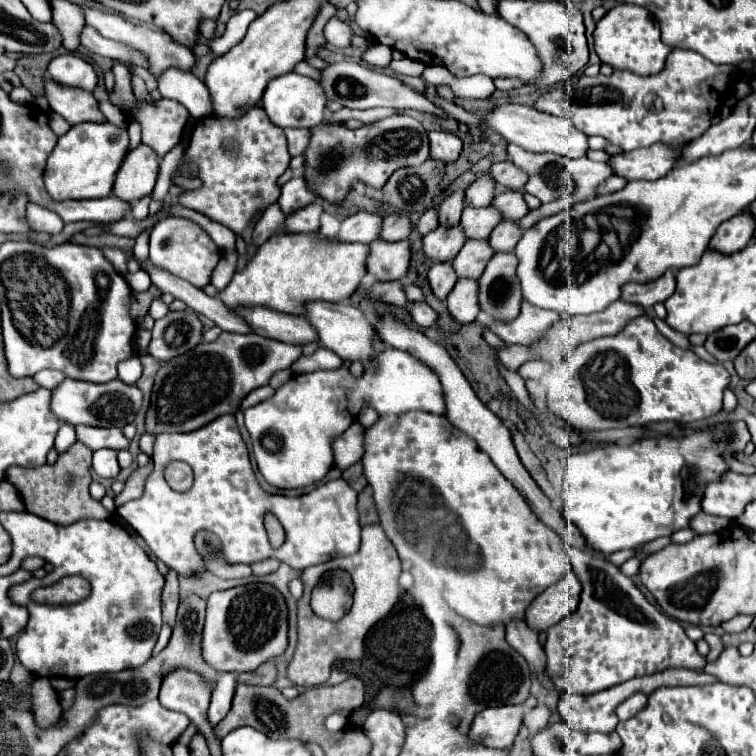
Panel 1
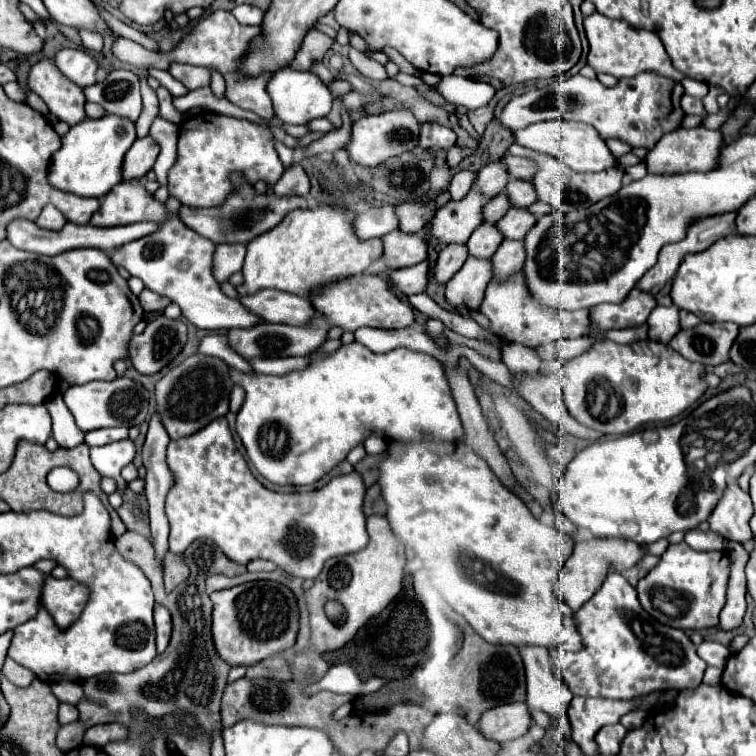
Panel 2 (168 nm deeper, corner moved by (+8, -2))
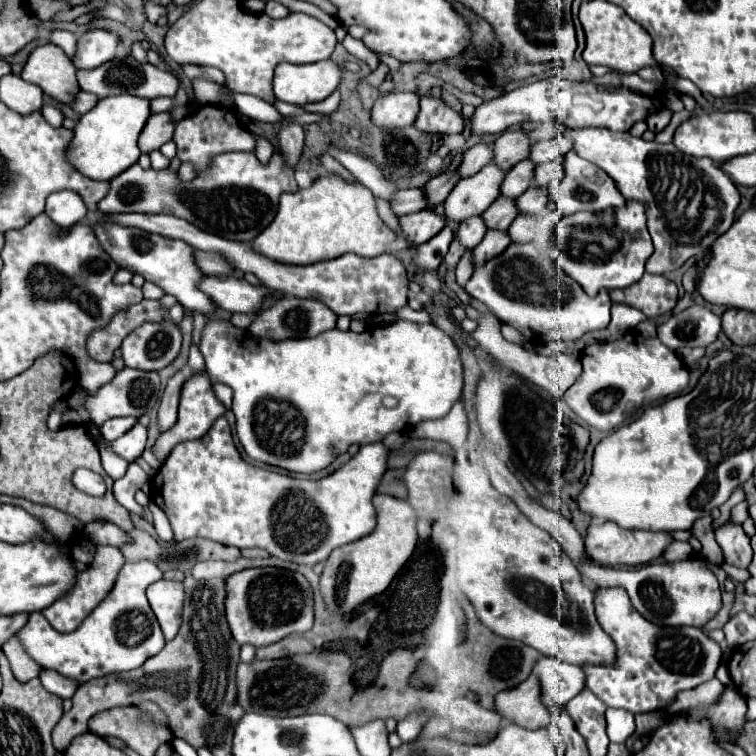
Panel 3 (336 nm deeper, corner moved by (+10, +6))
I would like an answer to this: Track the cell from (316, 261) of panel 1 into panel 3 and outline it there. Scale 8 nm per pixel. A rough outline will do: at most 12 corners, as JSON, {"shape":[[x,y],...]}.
{"shape":[[336,174],[280,196],[252,242],[284,264],[396,240],[368,188]]}

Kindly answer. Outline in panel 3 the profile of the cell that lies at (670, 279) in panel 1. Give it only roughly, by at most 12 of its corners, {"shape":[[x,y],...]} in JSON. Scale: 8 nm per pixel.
{"shape":[[568,128],[574,152],[646,204],[666,274],[732,226],[714,160],[630,132]]}

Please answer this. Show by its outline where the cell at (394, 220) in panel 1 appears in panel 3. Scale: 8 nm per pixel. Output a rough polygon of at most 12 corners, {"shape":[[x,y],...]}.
{"shape":[[458,170],[442,172],[424,186],[430,206],[448,198],[458,184]]}

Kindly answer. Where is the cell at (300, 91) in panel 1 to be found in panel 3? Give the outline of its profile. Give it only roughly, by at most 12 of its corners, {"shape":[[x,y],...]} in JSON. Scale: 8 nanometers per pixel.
{"shape":[[332,58],[280,64],[274,96],[304,106],[328,98],[342,82]]}

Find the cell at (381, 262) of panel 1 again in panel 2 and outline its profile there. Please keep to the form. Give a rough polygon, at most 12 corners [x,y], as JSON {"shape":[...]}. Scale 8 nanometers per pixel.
{"shape":[[422,234],[382,236],[388,270],[426,260]]}

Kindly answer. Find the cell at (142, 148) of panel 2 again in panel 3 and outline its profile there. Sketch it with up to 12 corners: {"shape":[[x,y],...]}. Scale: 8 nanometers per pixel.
{"shape":[[170,112],[152,114],[140,134],[140,150],[150,154],[174,136]]}

